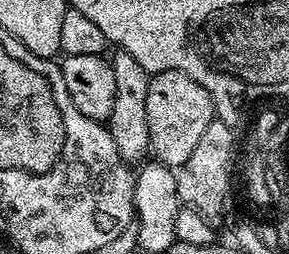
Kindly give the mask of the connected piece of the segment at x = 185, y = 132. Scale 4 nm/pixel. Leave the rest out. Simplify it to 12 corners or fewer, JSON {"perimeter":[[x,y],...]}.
{"perimeter":[[149,82],[150,155],[177,170],[216,119],[201,82]]}

